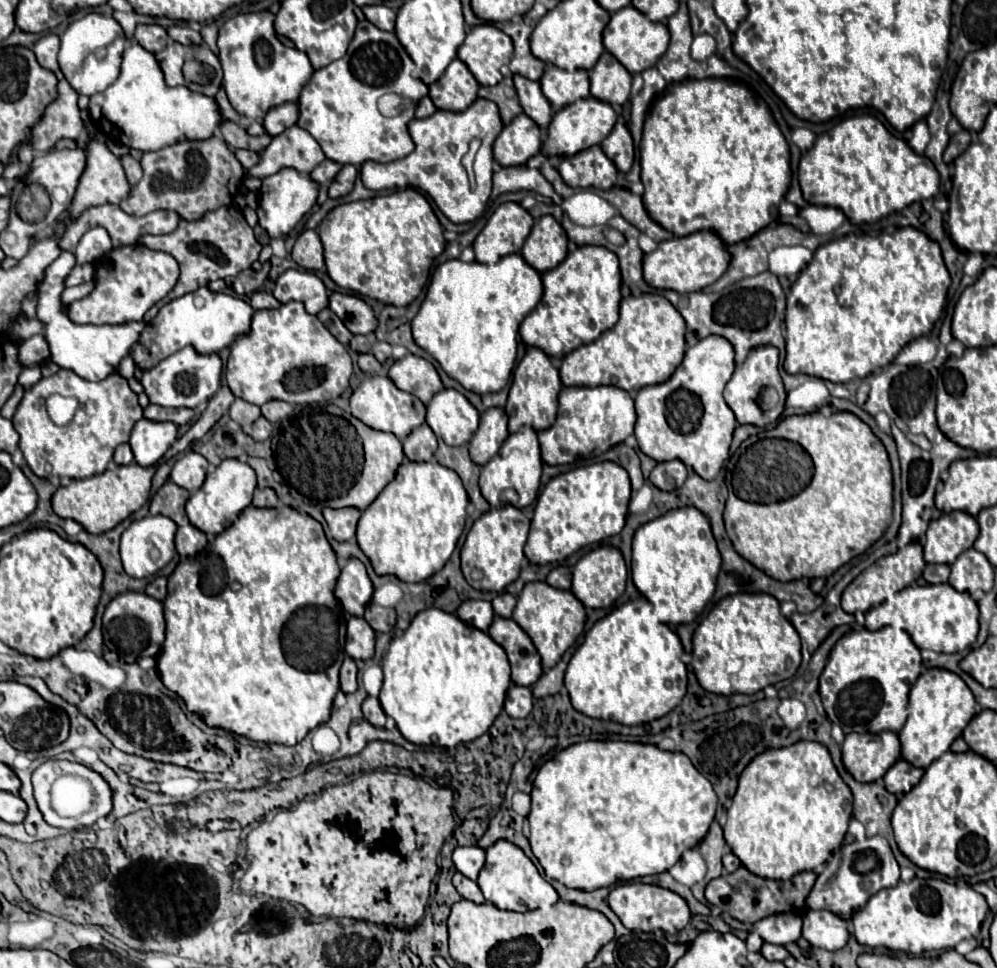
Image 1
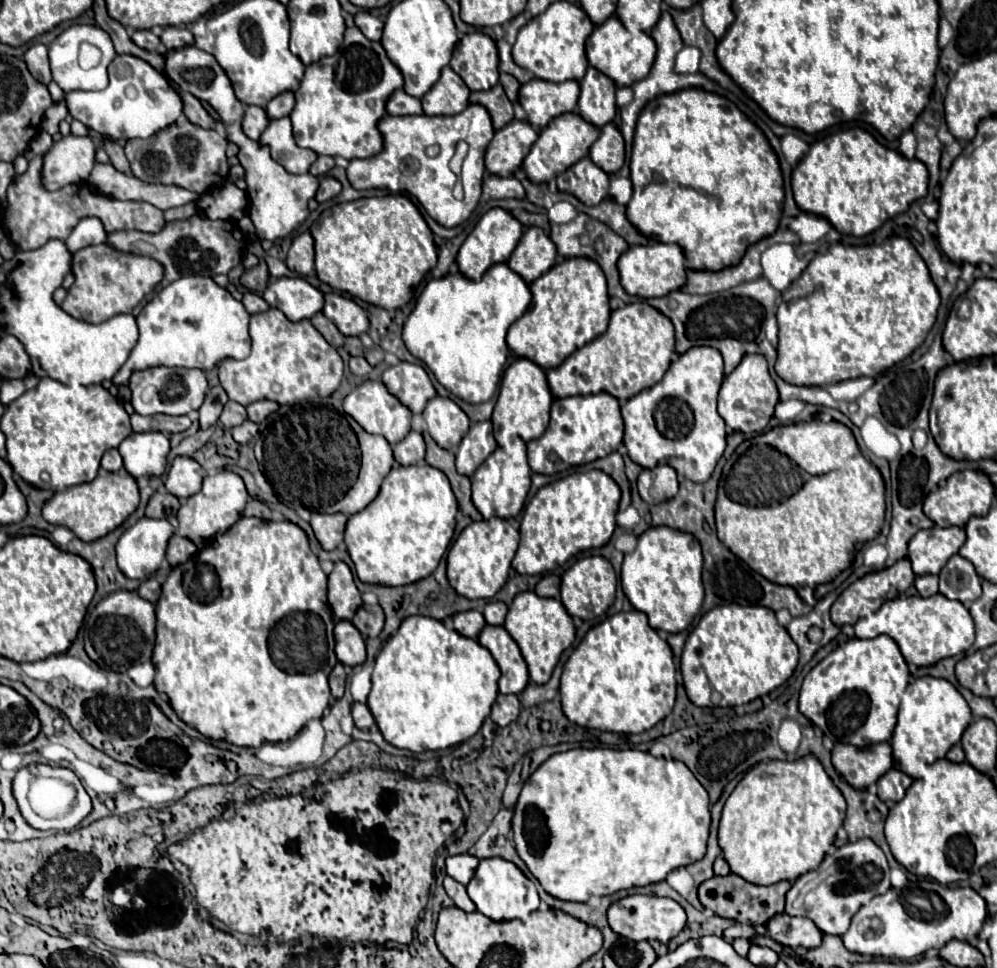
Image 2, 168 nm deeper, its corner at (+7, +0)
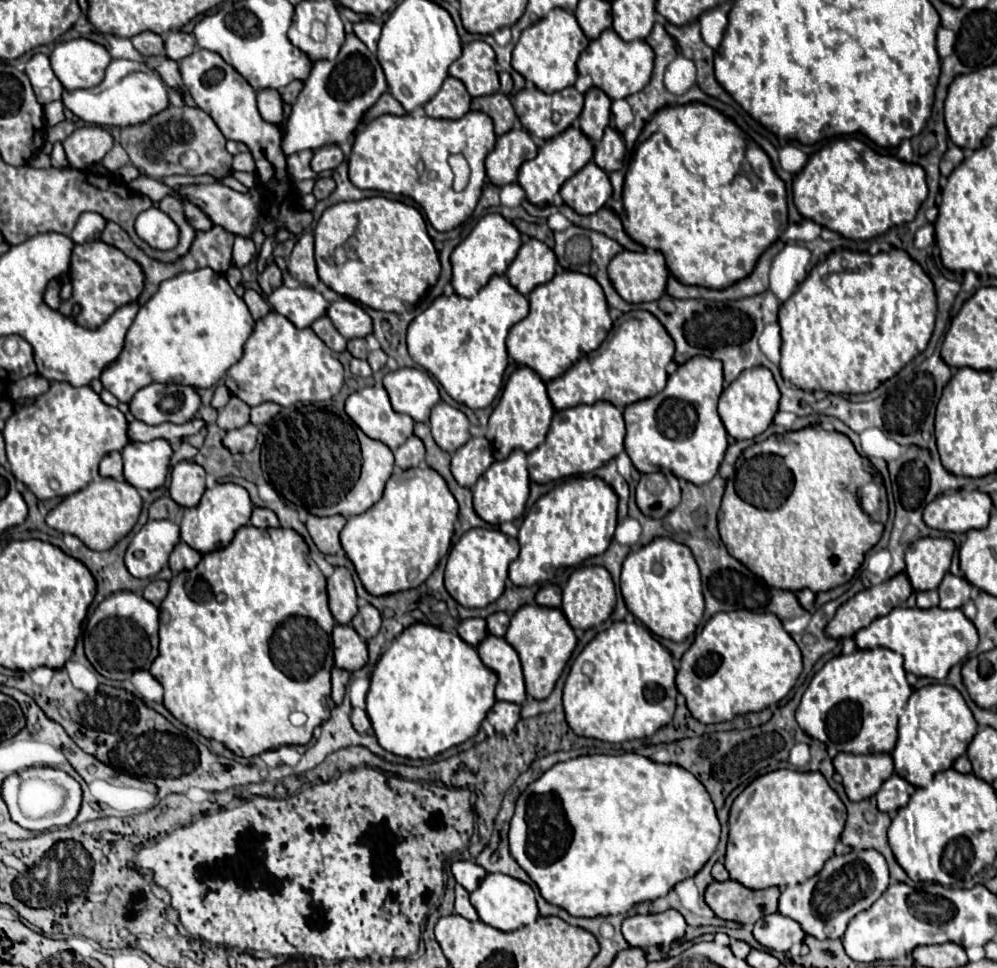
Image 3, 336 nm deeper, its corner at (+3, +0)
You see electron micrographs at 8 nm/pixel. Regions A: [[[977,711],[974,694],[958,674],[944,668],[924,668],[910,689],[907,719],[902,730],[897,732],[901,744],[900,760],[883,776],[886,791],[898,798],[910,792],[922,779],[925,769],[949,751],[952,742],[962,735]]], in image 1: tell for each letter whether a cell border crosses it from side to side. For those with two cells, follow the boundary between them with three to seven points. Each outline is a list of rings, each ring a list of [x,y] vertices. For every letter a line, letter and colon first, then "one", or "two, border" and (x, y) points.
A: two, border (901, 757), (917, 766), (925, 768)

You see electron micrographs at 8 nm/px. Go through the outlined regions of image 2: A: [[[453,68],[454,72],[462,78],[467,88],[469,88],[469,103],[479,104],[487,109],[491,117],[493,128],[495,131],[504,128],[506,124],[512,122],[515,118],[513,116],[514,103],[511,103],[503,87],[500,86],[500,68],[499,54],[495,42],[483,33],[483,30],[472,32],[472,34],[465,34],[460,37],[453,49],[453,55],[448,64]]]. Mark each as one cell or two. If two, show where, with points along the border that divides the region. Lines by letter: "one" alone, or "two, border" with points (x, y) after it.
A: two, border (498, 83), (486, 90), (470, 91)

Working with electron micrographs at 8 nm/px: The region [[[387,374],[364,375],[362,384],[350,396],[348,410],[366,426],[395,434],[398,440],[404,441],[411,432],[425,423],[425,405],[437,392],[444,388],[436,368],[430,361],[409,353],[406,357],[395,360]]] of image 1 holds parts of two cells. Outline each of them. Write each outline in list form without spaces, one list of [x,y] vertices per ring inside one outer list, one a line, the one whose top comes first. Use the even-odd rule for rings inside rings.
[[[409,353],[393,363],[386,375],[397,388],[414,394],[423,404],[428,404],[434,394],[443,390],[444,384],[439,373],[425,358]]]
[[[386,374],[364,375],[362,384],[354,390],[354,394],[350,396],[350,408],[348,410],[366,426],[395,434],[398,440],[404,441],[411,432],[425,423],[426,408],[425,404],[408,392],[400,390],[396,384],[390,380]]]

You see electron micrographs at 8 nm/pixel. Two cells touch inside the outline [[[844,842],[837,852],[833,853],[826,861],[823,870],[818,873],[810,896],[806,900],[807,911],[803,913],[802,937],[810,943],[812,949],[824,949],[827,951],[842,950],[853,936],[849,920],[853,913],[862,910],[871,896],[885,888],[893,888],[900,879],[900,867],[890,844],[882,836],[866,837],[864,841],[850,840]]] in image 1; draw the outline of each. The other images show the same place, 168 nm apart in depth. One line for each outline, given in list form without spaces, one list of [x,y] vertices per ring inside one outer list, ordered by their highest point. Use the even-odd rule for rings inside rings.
[[[882,836],[866,837],[864,841],[844,842],[837,852],[826,861],[818,873],[806,908],[810,910],[830,910],[842,919],[850,920],[853,913],[862,910],[871,896],[885,888],[893,888],[900,879],[900,867],[890,844]]]
[[[807,909],[802,917],[802,937],[812,949],[842,950],[853,936],[849,920],[842,919],[830,910]]]

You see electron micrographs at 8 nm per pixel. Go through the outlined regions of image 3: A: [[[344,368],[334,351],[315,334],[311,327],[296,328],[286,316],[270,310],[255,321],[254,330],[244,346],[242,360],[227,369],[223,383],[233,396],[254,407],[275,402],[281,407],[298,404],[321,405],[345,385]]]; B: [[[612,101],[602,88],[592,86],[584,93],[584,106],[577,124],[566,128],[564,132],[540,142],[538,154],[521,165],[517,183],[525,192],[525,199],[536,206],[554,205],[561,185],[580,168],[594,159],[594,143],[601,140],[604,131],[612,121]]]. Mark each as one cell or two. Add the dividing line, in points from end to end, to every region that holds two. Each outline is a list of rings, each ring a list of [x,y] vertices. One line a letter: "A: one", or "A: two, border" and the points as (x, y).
A: one
B: two, border (577, 124), (584, 134), (593, 143)

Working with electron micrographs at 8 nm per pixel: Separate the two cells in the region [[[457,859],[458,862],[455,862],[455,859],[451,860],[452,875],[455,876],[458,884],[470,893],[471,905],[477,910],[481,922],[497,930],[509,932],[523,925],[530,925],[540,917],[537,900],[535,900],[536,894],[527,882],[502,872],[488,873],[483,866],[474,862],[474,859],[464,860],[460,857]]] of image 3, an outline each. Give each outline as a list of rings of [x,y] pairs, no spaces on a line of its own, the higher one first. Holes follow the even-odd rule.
[[[460,857],[457,858],[458,862],[455,862],[455,859],[451,860],[451,872],[455,876],[460,886],[463,886],[467,892],[474,892],[479,887],[479,883],[483,881],[488,872],[485,871],[483,866],[479,866],[477,862],[474,862],[474,859],[464,860]]]
[[[497,872],[486,874],[483,881],[479,883],[479,887],[470,893],[470,901],[473,908],[477,910],[481,922],[485,922],[497,930],[509,932],[523,925],[530,925],[537,920],[537,917],[540,917],[535,896],[533,888],[527,882]]]

